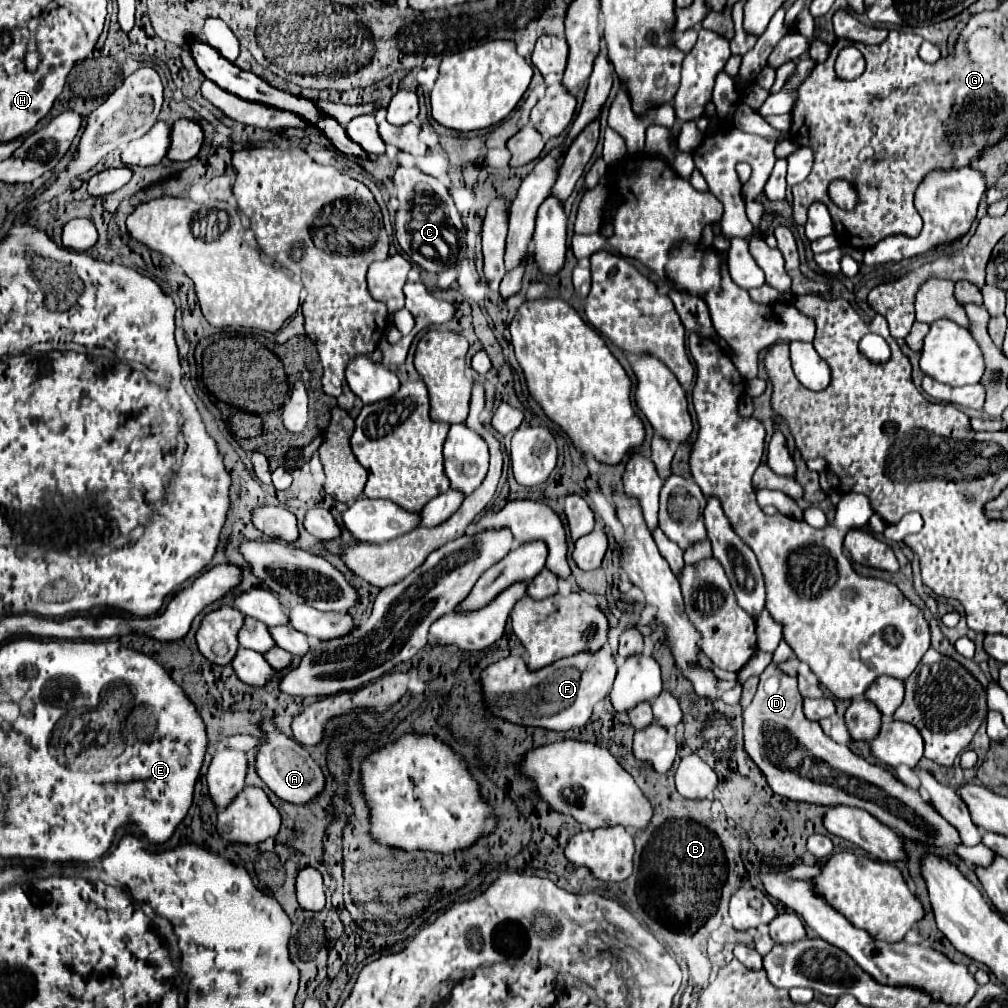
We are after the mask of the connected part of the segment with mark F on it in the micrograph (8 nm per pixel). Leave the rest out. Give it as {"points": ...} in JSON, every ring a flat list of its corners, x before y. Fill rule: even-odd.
{"points":[[600,648,598,652,580,652,578,656,556,660,540,670,528,670,520,656,508,656,482,672,482,686,486,704,494,716,524,726,572,730,590,720,594,704,610,694,614,676,616,658,606,648]]}

